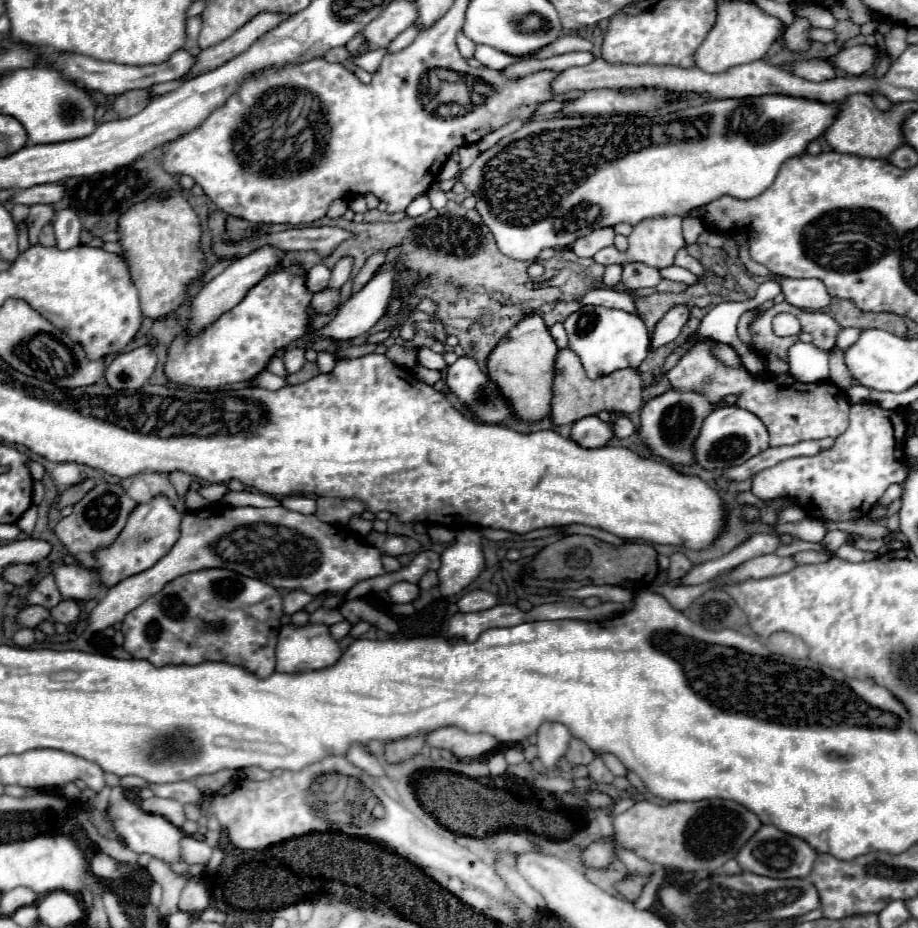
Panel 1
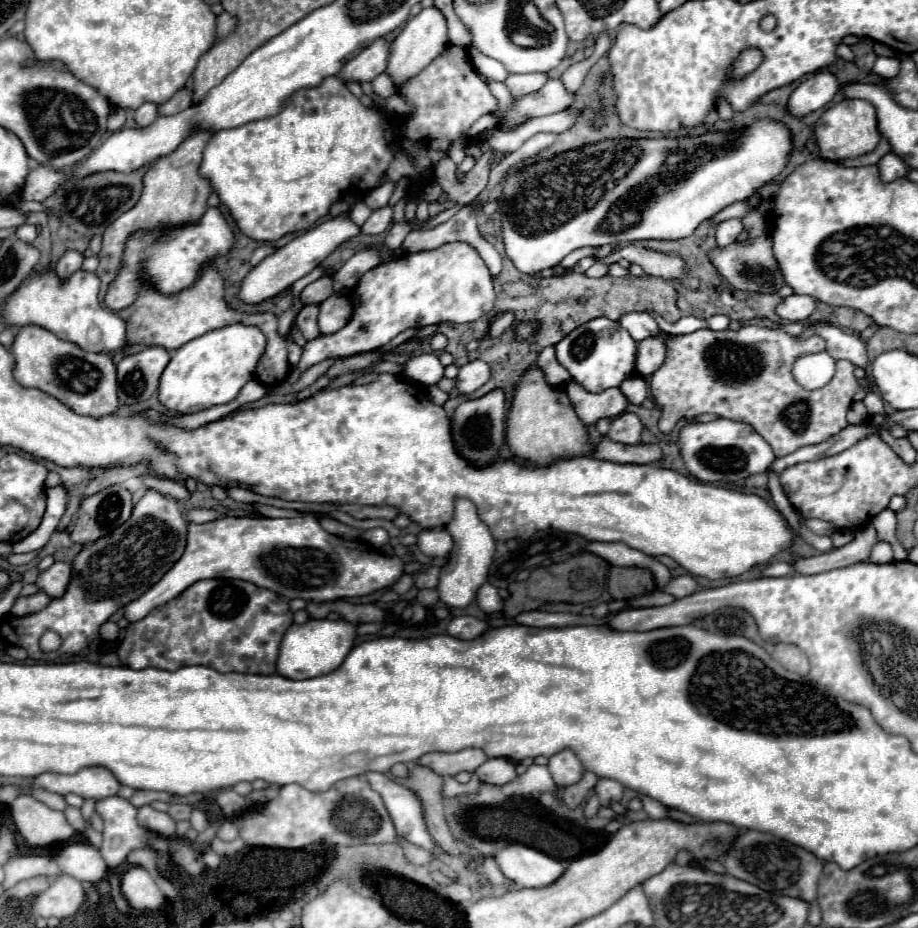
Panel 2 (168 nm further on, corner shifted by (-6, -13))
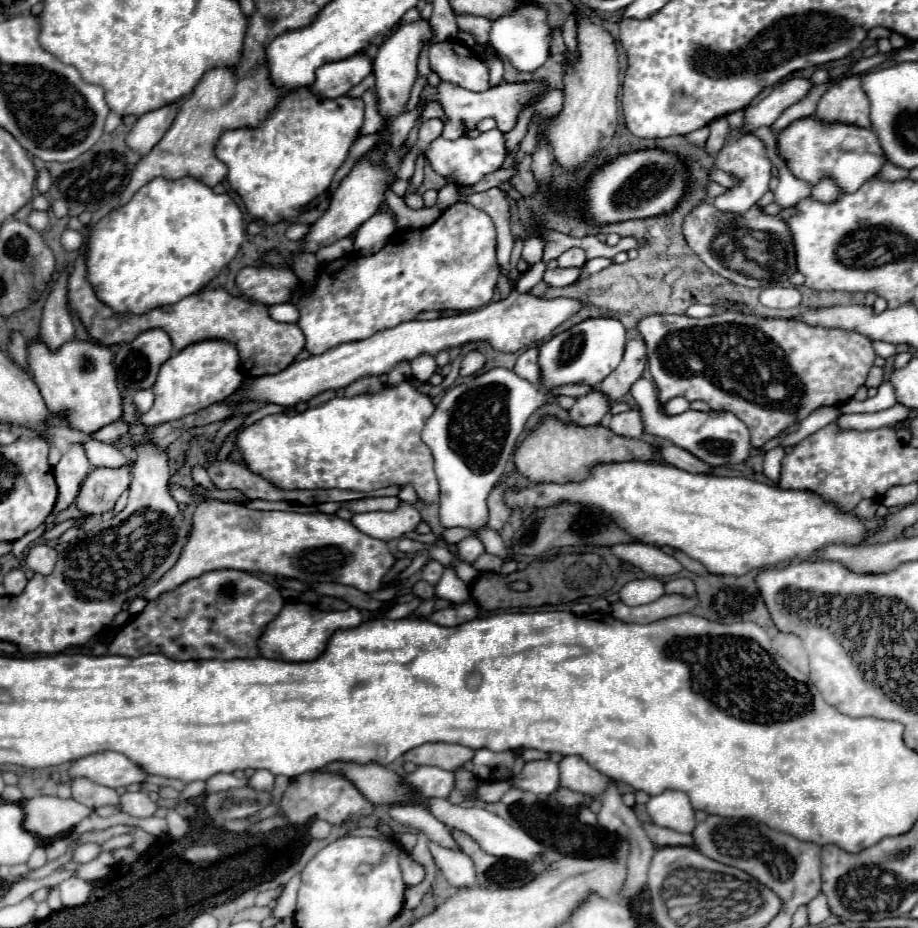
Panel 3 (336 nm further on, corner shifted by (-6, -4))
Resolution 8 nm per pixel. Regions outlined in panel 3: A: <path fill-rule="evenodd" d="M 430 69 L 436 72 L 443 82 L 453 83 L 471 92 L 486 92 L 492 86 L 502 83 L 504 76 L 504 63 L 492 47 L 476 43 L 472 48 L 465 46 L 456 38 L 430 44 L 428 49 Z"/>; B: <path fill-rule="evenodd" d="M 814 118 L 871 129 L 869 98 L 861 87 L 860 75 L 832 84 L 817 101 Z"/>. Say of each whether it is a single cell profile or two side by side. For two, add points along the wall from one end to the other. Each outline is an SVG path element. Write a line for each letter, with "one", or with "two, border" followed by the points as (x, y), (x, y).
A: two, border (471, 49), (482, 59), (487, 67), (491, 87)
B: one

